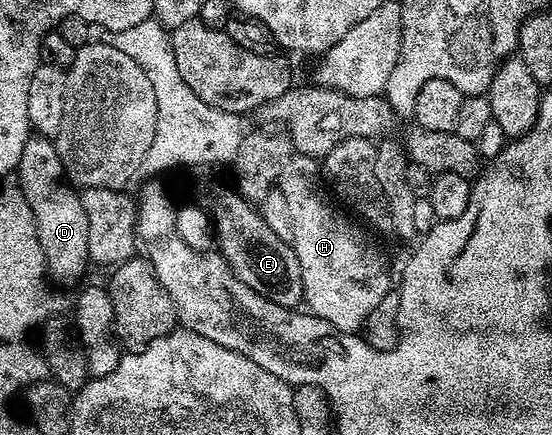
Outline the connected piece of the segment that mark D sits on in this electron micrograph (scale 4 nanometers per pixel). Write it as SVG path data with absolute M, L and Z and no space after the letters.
M32 134L30 138L28 138L27 144L25 145L25 149L21 149L21 157L19 158L19 165L17 168L17 176L19 175L19 180L17 180L17 186L20 191L23 192L23 196L25 197L25 201L29 205L29 209L33 213L33 221L37 225L37 237L41 241L41 249L45 253L45 257L47 258L47 270L49 272L50 278L52 280L60 279L63 283L71 283L74 279L79 279L83 275L83 270L86 267L89 267L89 260L87 258L87 254L89 253L89 217L85 217L85 209L83 208L83 200L81 198L80 192L76 190L74 186L69 182L66 175L63 173L63 162L61 161L61 157L57 153L57 149L55 148L54 142L46 135L37 135Z

